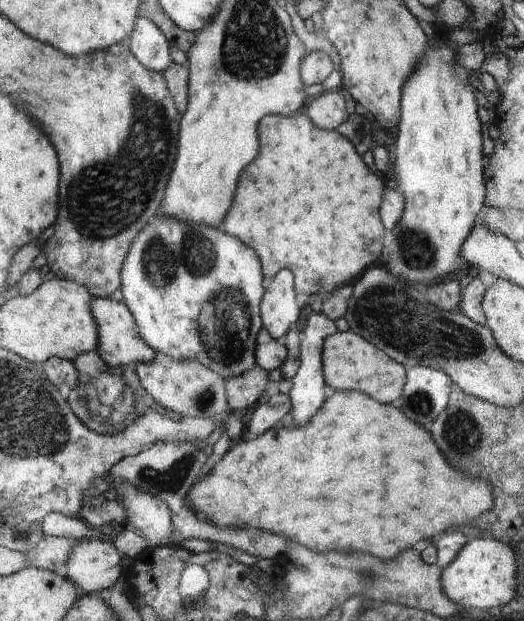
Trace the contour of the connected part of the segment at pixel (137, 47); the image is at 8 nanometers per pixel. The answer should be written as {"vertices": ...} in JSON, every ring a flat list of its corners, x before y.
{"vertices":[[142,16,136,18,134,30,128,41,132,54,144,68,160,74,172,65,168,39,154,22,147,18]]}

